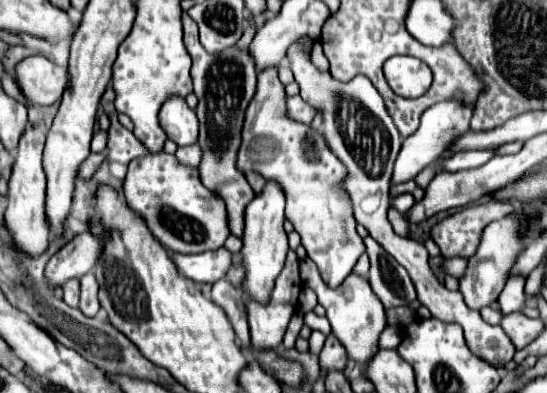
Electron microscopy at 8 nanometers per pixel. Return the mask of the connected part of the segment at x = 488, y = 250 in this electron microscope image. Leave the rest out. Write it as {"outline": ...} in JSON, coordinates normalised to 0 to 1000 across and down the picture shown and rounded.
{"outline":[[[949,532],[941,547],[909,557],[883,583],[879,623],[876,623],[872,644],[857,659],[857,679],[854,679],[850,705],[839,715],[839,740],[846,746],[857,786],[876,791],[883,781],[894,781],[901,766],[909,766],[909,756],[927,715],[931,684],[941,669],[941,654],[956,634],[956,613],[945,608],[945,573],[952,567],[952,547],[960,547],[960,532]]]}

